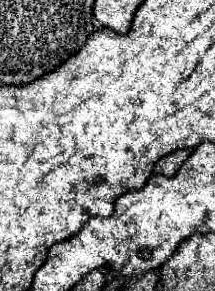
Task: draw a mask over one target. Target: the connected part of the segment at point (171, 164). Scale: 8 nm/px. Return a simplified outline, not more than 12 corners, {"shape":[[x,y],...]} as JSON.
{"shape":[[179,149],[161,157],[155,173],[173,177],[191,149]]}

